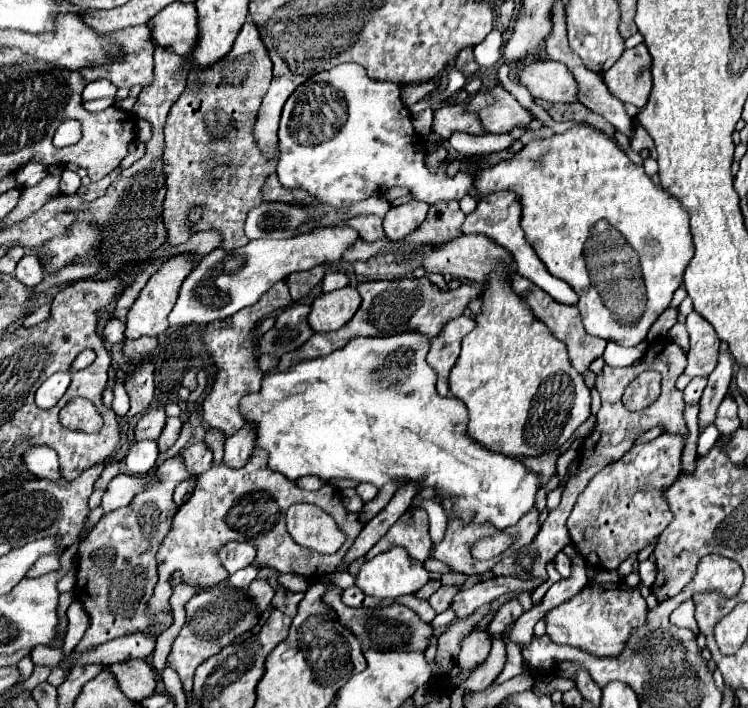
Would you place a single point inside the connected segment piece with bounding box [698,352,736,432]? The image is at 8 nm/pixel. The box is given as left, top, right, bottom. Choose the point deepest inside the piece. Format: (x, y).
(718, 381)

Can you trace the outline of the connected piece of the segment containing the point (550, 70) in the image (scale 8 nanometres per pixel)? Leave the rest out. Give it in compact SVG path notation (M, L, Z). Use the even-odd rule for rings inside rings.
M534 60L520 68L518 82L526 86L532 98L546 102L576 102L576 80L560 62Z

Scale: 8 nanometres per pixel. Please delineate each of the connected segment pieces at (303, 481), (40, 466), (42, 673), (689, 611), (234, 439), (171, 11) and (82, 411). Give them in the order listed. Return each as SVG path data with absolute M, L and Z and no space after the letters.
M304 476L299 478L296 482L296 486L299 488L308 490L308 491L316 491L319 490L326 482L317 476Z
M48 446L30 448L24 454L24 464L36 478L48 478L50 482L58 482L62 478L60 466L58 466L58 456Z
M35 665L32 676L23 683L18 683L16 686L20 689L25 689L31 692L38 684L47 681L50 672L51 669L48 667Z
M692 599L684 601L670 616L670 621L677 626L690 628L696 635L699 633L694 617L695 604Z
M244 426L234 436L226 438L224 464L234 470L246 466L248 458L252 456L252 450L254 450L254 440L256 440L256 434L254 434L252 426Z
M170 4L148 22L152 42L162 48L188 56L198 40L198 14L194 4Z
M82 397L70 400L60 410L59 418L66 428L85 433L98 433L103 426L103 419L94 405Z

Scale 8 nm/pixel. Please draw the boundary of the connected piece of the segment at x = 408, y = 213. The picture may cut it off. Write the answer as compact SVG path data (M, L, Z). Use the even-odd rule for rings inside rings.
M420 200L394 206L384 218L384 232L392 240L402 240L408 234L412 234L416 226L424 222L426 214L428 214L428 204Z

